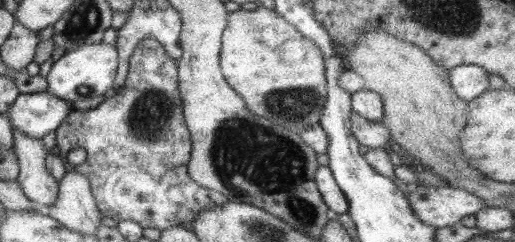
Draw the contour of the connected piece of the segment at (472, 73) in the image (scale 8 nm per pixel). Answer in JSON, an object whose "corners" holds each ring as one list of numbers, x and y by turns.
{"corners":[[460,65,450,69,450,82,455,93,466,102,490,89,490,73,476,65]]}

